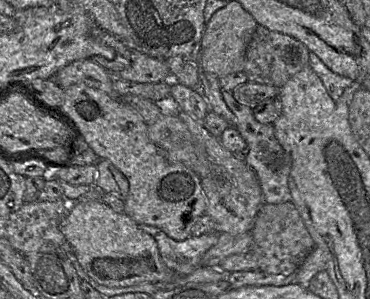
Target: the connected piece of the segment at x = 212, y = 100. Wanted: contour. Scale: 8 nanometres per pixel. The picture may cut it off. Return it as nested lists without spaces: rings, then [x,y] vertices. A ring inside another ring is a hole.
[[[200,68],[199,82],[192,89],[202,95],[210,111],[222,116],[230,126],[235,127],[235,115],[223,99],[219,77]]]

